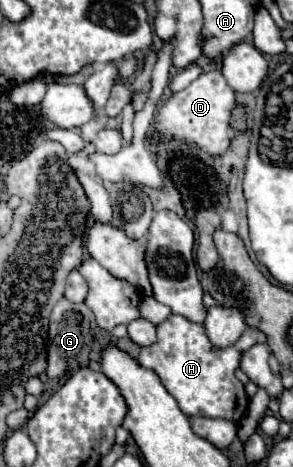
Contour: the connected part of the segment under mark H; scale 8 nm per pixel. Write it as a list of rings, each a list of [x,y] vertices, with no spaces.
[[[169,315],[169,319],[157,327],[157,343],[143,347],[137,361],[141,367],[157,373],[163,387],[175,397],[187,417],[221,417],[231,423],[239,423],[247,411],[249,397],[243,383],[235,377],[235,369],[239,367],[241,353],[261,341],[265,341],[263,333],[249,327],[235,345],[215,349],[209,343],[203,325],[191,323],[179,315]]]

